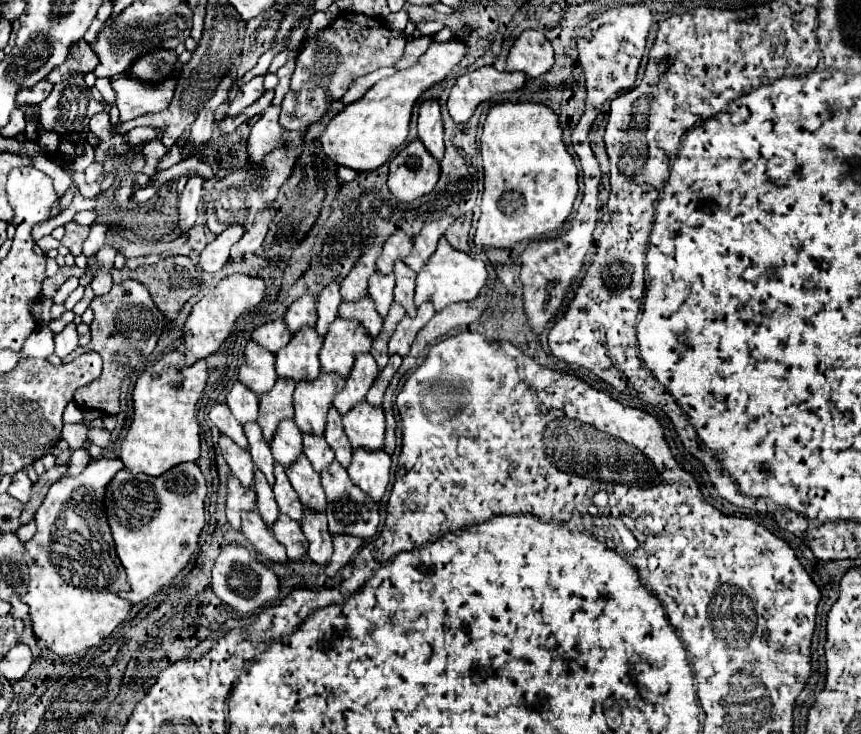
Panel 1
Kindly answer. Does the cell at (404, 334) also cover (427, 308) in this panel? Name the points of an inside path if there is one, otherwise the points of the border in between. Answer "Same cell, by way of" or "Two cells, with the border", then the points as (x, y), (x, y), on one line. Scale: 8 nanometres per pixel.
Same cell, by way of (416, 323)

